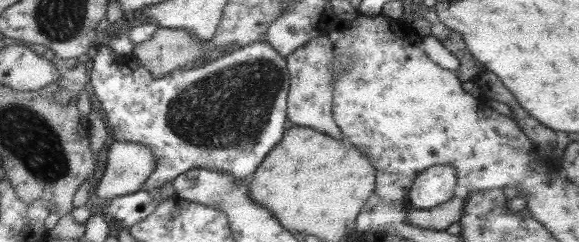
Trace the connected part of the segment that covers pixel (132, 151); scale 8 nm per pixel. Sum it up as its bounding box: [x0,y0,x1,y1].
[95,140,157,200]

